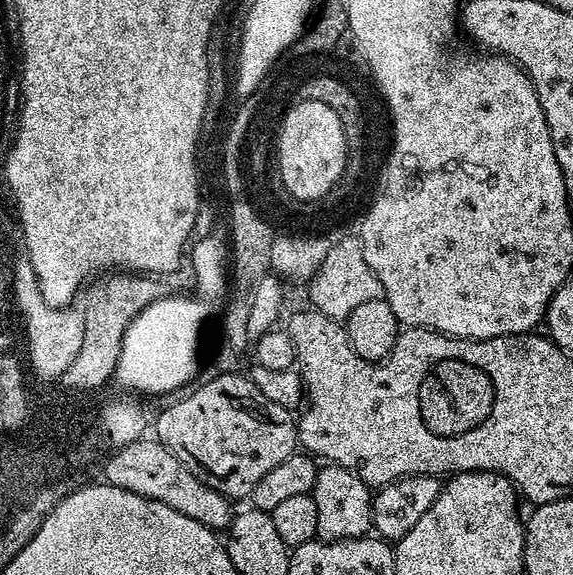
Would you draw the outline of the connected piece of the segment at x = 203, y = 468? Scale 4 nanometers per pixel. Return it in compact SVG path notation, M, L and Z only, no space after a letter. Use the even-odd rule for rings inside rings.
M221 373L212 378L212 381L205 382L200 389L193 390L188 397L161 410L159 418L156 421L154 418L153 421L154 436L181 464L200 474L207 473L203 474L206 480L213 483L215 490L224 497L247 499L255 490L255 485L261 483L261 479L265 479L265 475L269 475L269 471L273 471L277 463L285 463L285 459L296 452L299 439L297 421L288 410L279 405L268 405L264 397L251 395L255 393L255 385L250 379L238 381L240 378L233 373ZM231 393L249 393L251 397L235 402Z

